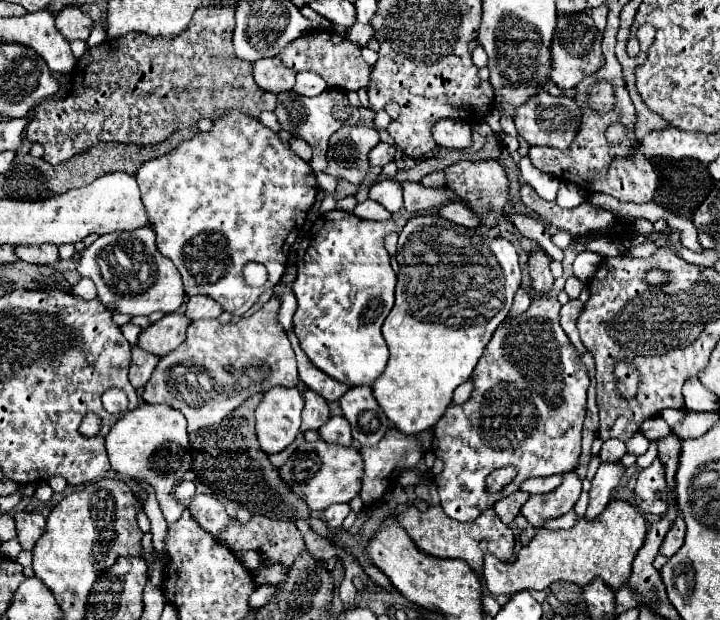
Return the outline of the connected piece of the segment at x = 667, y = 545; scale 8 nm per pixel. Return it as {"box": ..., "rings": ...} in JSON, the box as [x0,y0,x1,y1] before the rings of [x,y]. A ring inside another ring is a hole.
{"box":[660,515,686,557],"rings":[[[678,515],[676,521],[672,523],[668,535],[664,537],[664,543],[660,547],[660,553],[666,555],[666,557],[672,557],[674,553],[678,553],[678,549],[684,543],[684,533],[686,533],[686,525],[684,525],[684,519]]]}

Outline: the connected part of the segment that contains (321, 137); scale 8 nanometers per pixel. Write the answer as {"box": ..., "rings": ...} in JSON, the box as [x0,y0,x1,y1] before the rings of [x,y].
{"box":[274,87,360,173],"rings":[[[328,87],[326,91],[322,91],[316,97],[304,97],[304,95],[298,95],[296,91],[278,93],[278,105],[276,105],[274,113],[276,113],[280,125],[286,131],[290,131],[292,135],[300,135],[300,137],[304,137],[308,141],[308,145],[312,147],[310,167],[316,173],[320,173],[320,171],[324,171],[328,167],[326,154],[330,135],[336,133],[344,125],[356,125],[358,119],[360,119],[358,107],[352,107],[346,93],[342,89],[334,89],[334,87]]]}

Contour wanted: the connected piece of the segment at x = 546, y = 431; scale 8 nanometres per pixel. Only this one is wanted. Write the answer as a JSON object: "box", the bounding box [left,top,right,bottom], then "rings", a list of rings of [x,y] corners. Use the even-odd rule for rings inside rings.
{"box":[432,295,589,521],"rings":[[[550,295],[534,297],[530,307],[510,321],[498,325],[494,337],[486,345],[478,367],[474,369],[474,389],[470,399],[462,405],[450,405],[450,411],[436,423],[432,437],[432,451],[444,461],[444,471],[434,477],[442,507],[448,517],[456,521],[474,521],[482,511],[494,507],[496,501],[518,491],[524,479],[550,477],[556,473],[570,473],[580,457],[580,431],[586,415],[589,376],[580,353],[570,343],[558,321],[560,303]],[[504,465],[518,467],[518,477],[500,493],[486,493],[486,477]]]}

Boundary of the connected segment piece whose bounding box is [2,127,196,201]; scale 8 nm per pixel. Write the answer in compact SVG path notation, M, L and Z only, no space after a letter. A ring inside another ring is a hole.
M188 127L188 129L180 129L174 135L170 135L164 143L158 145L148 145L148 147L140 147L140 145L124 145L124 143L98 143L94 147L90 147L84 153L74 155L74 159L62 163L62 165L50 165L44 159L36 159L30 153L22 155L18 153L16 159L12 161L10 169L4 173L4 197L8 199L24 199L24 201L40 201L46 197L52 197L56 193L66 193L74 187L84 187L88 183L92 183L94 179L98 179L100 175L106 175L110 171L126 171L126 173L136 173L138 167L144 161L156 159L160 155L170 153L174 147L178 147L182 141L190 139L196 135L196 127Z

